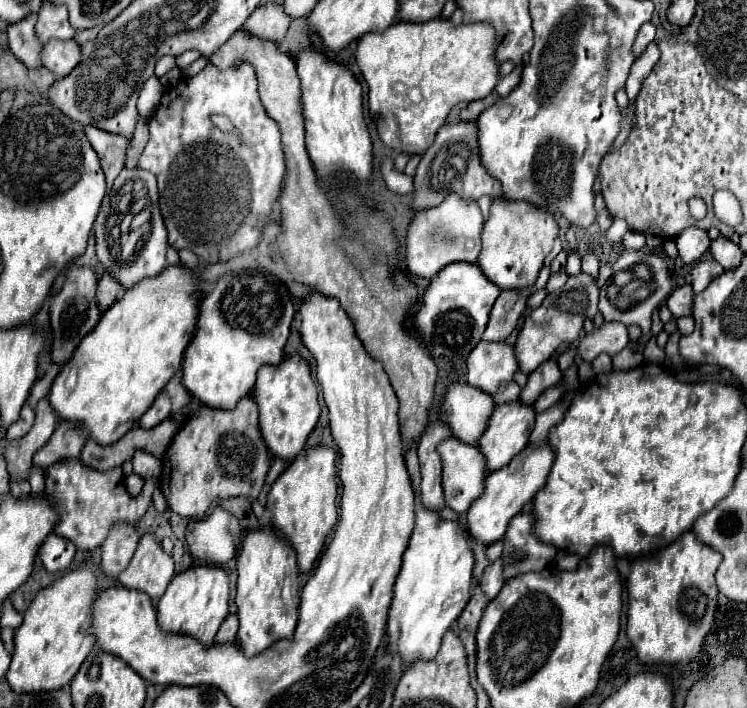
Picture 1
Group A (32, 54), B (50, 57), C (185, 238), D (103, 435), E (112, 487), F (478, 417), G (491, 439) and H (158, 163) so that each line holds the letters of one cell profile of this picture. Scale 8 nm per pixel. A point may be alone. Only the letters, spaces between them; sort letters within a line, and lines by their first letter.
A
B
C H
D
E
F
G

